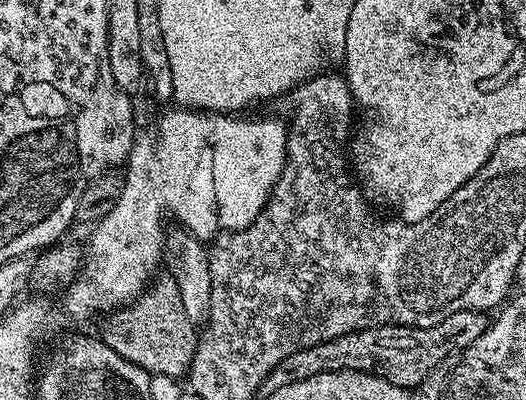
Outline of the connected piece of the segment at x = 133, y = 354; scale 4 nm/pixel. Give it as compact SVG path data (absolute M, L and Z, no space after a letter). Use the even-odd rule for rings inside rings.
M159 276L133 302L128 302L107 322L103 343L117 356L125 356L148 374L164 374L182 379L190 371L195 355L197 327L189 320L181 301L181 288L169 276ZM163 277L163 278L162 278Z

